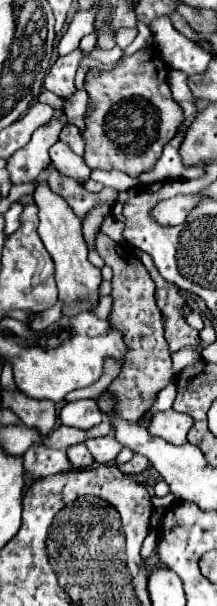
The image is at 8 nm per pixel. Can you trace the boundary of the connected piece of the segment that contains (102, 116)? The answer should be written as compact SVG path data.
M154 47L124 55L112 71L90 67L86 71L88 95L94 101L92 113L84 119L84 155L82 159L90 169L124 171L138 177L150 171L162 155L164 145L176 135L178 125L184 121L182 107L172 99L166 74L168 70Z

